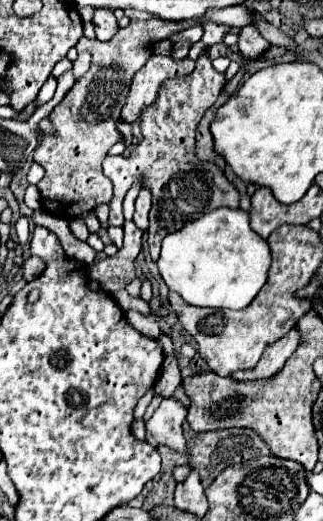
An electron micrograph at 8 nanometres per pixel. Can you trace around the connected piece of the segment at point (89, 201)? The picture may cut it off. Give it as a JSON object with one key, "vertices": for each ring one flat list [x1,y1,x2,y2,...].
{"vertices":[[158,17,148,21,134,19,106,43,90,41,88,37,82,37,76,43,76,49,88,49,92,53,92,65,52,109,50,117,56,137,42,135,42,143,34,153,34,161,44,165,46,171,46,175,38,181,46,213,56,217,74,217,100,203,112,201,114,189,112,181,106,181,102,173,102,161,110,147,120,141,116,121,120,119,120,109,126,101,126,87,132,83,134,73,154,55,154,43,170,39,174,33,192,25,200,25,200,21,162,21]]}

